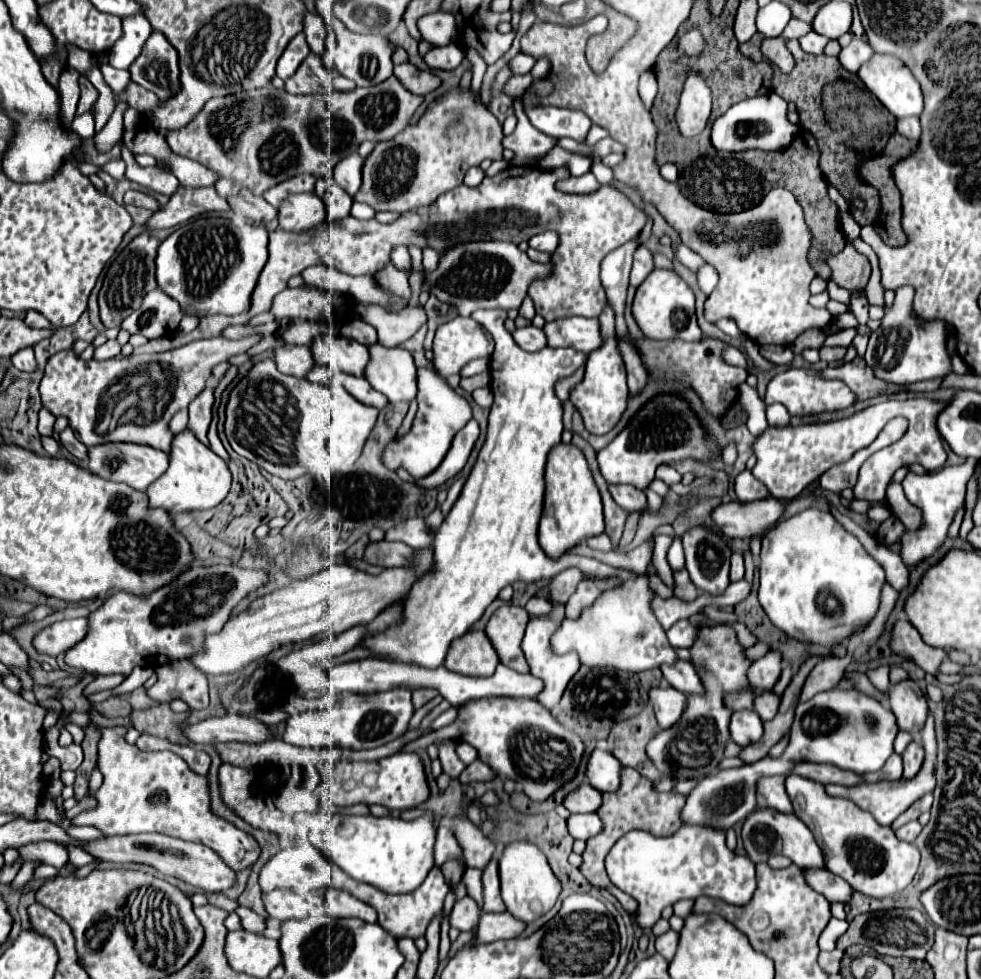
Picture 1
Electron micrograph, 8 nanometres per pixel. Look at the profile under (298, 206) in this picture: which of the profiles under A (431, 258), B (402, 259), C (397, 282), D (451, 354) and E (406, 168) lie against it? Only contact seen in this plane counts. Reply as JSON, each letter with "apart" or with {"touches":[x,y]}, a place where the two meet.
{"A":"apart","B":"apart","C":"apart","D":"apart","E":"apart"}

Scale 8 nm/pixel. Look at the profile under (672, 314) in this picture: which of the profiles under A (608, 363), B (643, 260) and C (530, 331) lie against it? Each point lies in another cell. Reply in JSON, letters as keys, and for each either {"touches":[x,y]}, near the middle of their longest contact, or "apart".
{"A":"apart","B":{"touches":[645,277]},"C":"apart"}

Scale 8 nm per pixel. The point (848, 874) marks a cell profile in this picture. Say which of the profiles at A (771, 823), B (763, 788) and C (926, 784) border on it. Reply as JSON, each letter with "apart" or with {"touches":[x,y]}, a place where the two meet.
{"A":{"touches":[814,837]},"B":{"touches":[788,795]},"C":{"touches":[856,805]}}

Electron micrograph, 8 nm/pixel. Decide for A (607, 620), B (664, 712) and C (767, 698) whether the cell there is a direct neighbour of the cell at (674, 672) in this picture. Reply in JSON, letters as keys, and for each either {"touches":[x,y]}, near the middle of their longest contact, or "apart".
{"A":{"touches":[669,665]},"B":{"touches":[675,689]},"C":"apart"}

